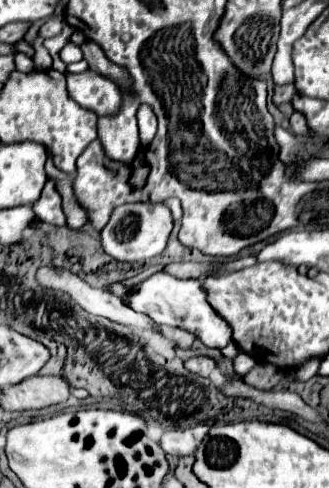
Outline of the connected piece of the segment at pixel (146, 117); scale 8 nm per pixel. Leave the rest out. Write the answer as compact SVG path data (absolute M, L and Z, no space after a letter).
M139 105L137 109L137 122L139 129L140 145L145 149L150 145L157 133L157 117L149 105Z

